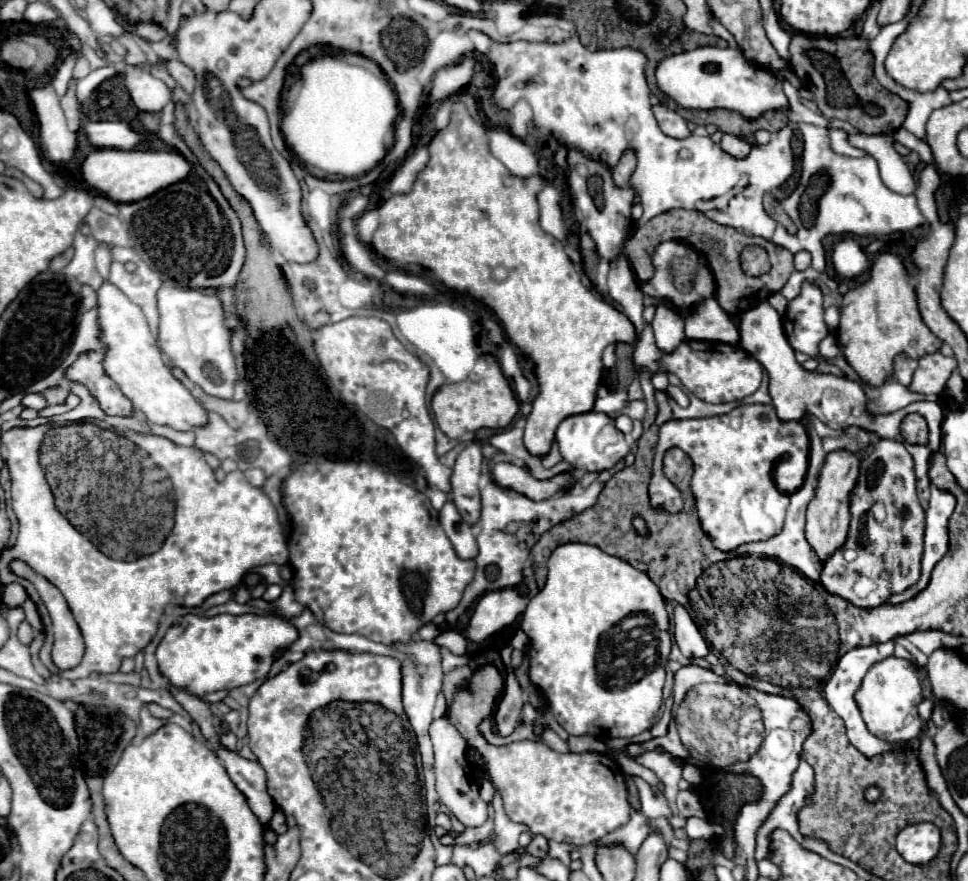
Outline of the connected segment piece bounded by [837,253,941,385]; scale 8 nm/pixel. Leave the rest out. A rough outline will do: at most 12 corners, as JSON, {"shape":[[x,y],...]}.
{"shape":[[901,259],[843,295],[837,341],[861,379],[941,347]]}

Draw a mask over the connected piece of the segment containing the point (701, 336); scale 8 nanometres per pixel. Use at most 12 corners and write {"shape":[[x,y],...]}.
{"shape":[[715,299],[699,303],[685,319],[695,341],[737,345],[735,321]]}

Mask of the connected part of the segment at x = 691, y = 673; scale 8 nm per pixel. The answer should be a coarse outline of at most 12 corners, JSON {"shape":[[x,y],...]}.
{"shape":[[697,665],[675,673],[673,699],[679,705],[699,683],[723,683],[723,677]]}

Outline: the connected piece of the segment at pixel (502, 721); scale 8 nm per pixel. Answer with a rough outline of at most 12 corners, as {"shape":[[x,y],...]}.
{"shape":[[513,673],[495,711],[497,731],[511,735],[525,695]]}

